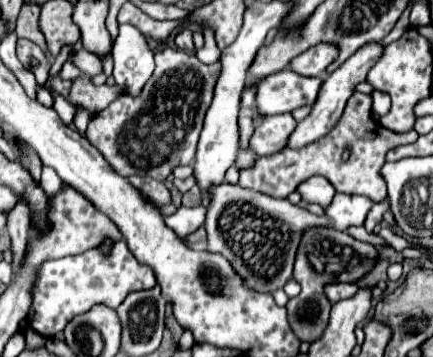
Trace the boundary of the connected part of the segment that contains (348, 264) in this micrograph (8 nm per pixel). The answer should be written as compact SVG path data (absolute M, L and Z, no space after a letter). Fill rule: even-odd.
M309 227L303 231L293 269L293 277L295 281L299 281L301 293L287 303L289 323L293 325L293 331L301 341L317 341L329 321L331 303L323 293L323 285L329 281L357 281L373 267L375 257L377 249L373 245L361 243L343 231L331 227Z

